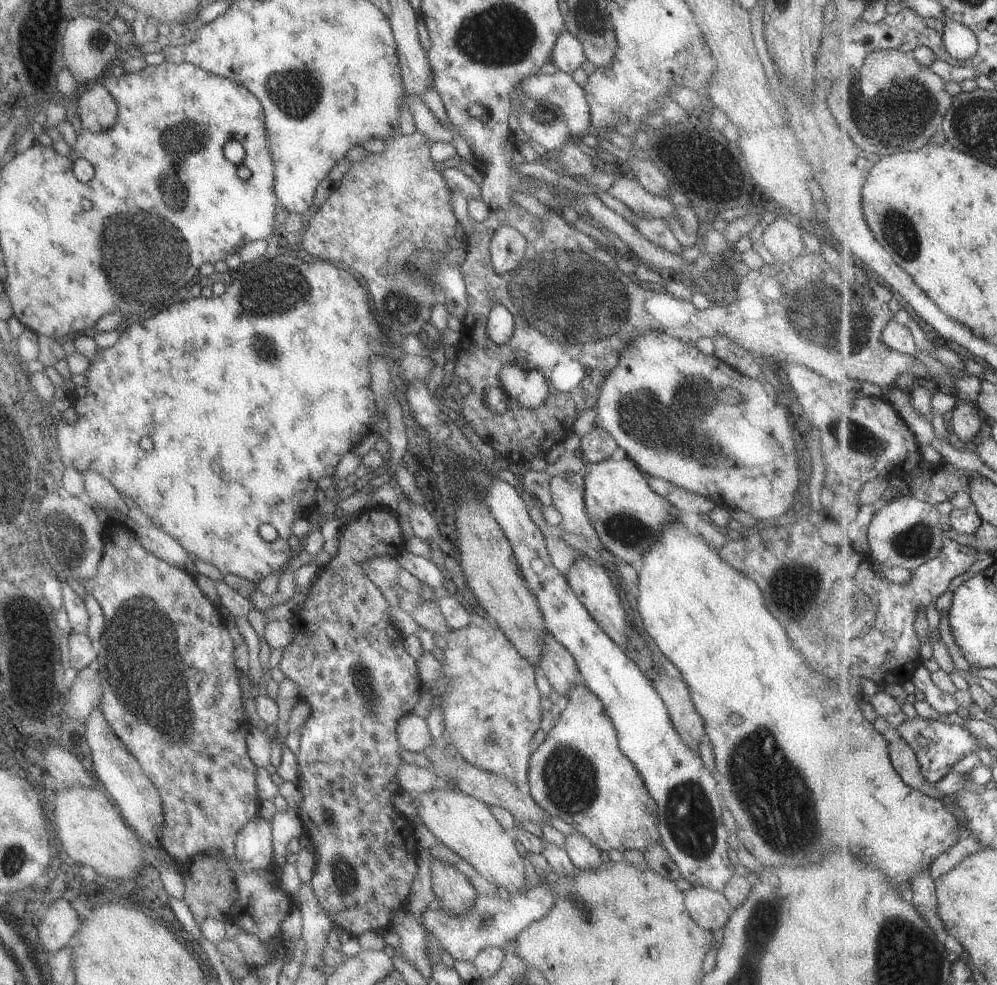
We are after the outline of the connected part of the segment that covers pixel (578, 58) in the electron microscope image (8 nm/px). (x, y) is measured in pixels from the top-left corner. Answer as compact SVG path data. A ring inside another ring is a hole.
M567 30L561 31L556 38L548 58L558 71L567 74L571 74L576 68L579 68L585 59L580 40Z

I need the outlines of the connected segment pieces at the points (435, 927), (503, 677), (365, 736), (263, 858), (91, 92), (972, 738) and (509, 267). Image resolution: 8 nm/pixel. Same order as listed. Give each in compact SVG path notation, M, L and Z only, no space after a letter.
M541 882L528 891L510 894L505 902L493 895L476 895L473 904L462 914L453 917L440 909L437 899L433 899L421 912L420 923L425 932L429 932L441 948L453 960L468 960L482 950L483 947L502 948L518 935L529 923L545 916L554 906L556 894Z
M469 623L465 628L462 629L452 629L448 632L445 638L446 644L443 651L443 663L441 663L442 677L447 676L449 678L449 684L445 687L441 687L439 683L439 688L435 691L439 696L441 696L441 714L442 722L444 724L444 729L442 735L439 737L439 742L449 748L455 750L459 756L465 759L469 764L472 764L475 768L480 768L481 770L495 773L496 775L503 776L511 784L516 786L517 782L527 783L527 765L529 744L531 744L533 733L539 728L539 693L535 687L535 677L538 674L537 668L533 666L528 660L525 660L516 650L515 647L507 640L507 637L499 630L498 627L492 628L488 625L484 627L479 627L473 623Z
M366 508L359 512L350 524L344 524L338 534L338 548L335 556L331 559L322 559L319 563L317 576L312 582L308 590L308 595L301 603L301 606L292 612L292 629L293 638L287 646L282 648L282 655L276 666L282 673L285 679L292 680L298 688L298 693L301 702L309 704L310 712L303 726L298 728L299 747L295 752L296 763L298 766L298 778L295 785L301 793L301 800L298 804L297 814L300 822L303 823L303 833L306 834L308 840L312 843L312 852L315 857L315 866L308 880L308 885L311 887L312 893L316 898L316 903L322 908L323 912L330 921L339 926L339 928L348 931L351 935L360 935L365 931L380 932L383 929L389 928L392 921L392 912L397 909L403 909L407 902L410 884L415 876L416 867L416 840L412 835L411 820L399 814L390 803L389 792L385 788L375 788L375 790L365 790L365 788L355 788L355 786L381 786L381 784L398 784L395 782L397 767L402 763L400 757L400 746L396 739L396 724L400 716L412 711L413 706L418 702L418 697L421 695L422 684L418 677L416 660L411 658L402 645L402 634L392 626L388 619L387 609L388 602L381 592L372 582L365 576L362 569L362 562L369 560L377 555L385 555L395 557L402 545L400 537L400 528L397 525L394 513L385 509Z
M259 816L245 823L237 831L233 856L242 873L260 873L271 862L272 842L269 819Z
M100 82L79 87L78 93L76 112L82 129L100 133L115 124L116 102Z
M921 717L912 720L907 719L897 726L899 734L904 736L908 746L915 752L921 774L931 784L939 782L952 772L952 766L962 758L968 757L980 750L980 740L976 734L970 732L966 726L950 725L935 719L923 719Z
M497 227L488 242L493 272L503 274L512 271L521 262L525 247L525 237L517 229Z

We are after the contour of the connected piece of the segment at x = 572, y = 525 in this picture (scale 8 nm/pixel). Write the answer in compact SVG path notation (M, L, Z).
M563 472L548 479L551 506L561 515L565 533L582 534L586 540L596 536L584 511L582 474Z

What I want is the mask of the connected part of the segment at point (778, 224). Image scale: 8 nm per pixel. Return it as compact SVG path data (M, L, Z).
M785 214L762 229L758 239L775 261L793 260L804 249L799 229Z

